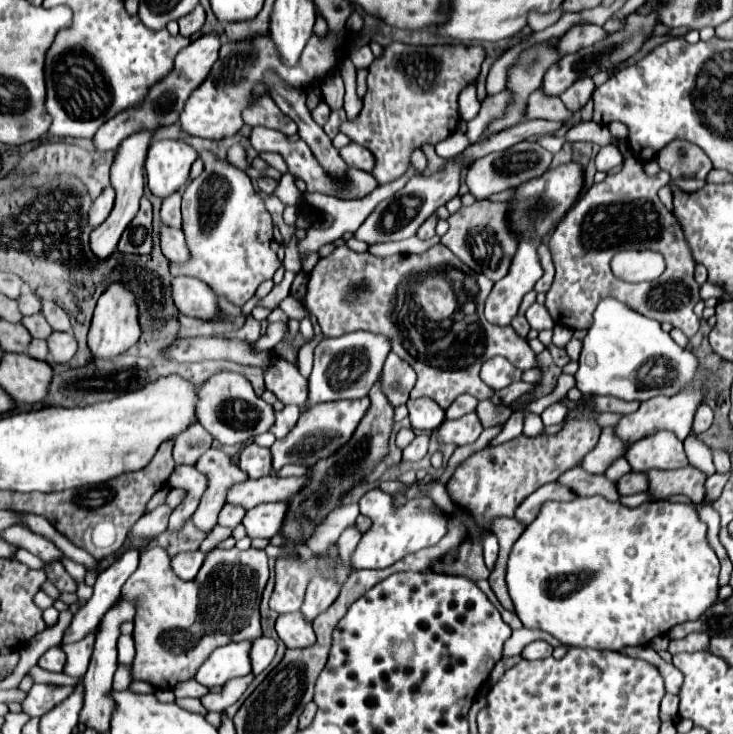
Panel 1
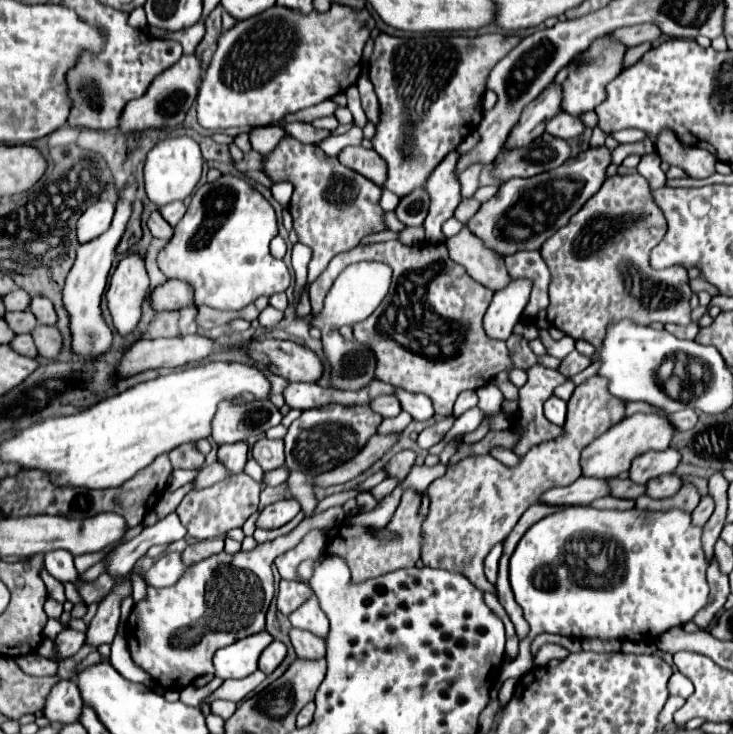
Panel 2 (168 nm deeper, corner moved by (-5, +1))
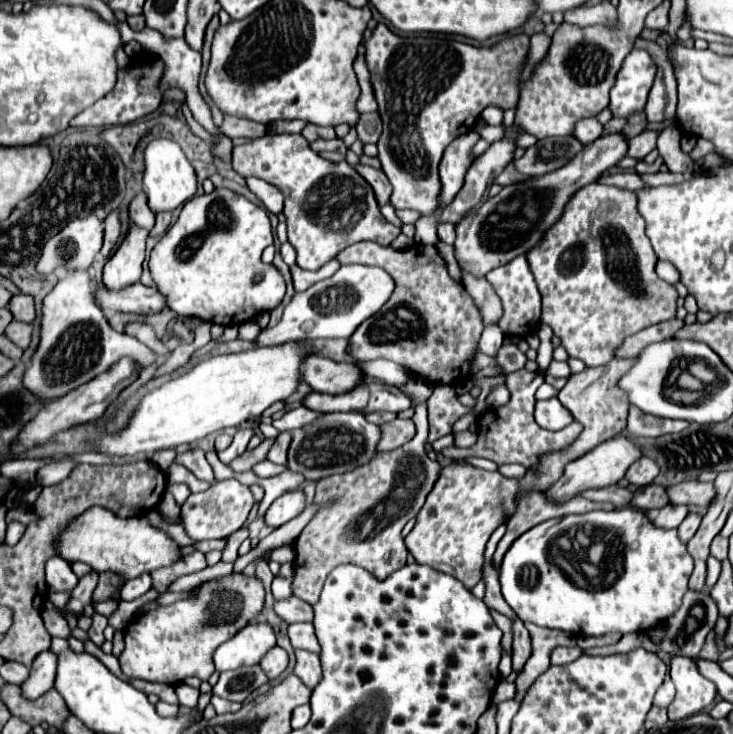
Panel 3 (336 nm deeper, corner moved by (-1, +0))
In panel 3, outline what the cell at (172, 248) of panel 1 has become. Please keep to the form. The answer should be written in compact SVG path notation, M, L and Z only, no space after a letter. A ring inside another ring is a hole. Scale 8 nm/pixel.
M138 193L132 201L130 201L130 205L128 205L128 215L130 215L130 219L136 223L136 225L140 225L140 227L144 227L144 229L152 229L154 227L154 213L150 211L150 207L148 207L148 203L146 203L146 195L144 193Z

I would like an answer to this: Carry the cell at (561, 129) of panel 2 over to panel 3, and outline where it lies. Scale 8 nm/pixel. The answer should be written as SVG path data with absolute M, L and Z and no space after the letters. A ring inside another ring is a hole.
M582 119L576 125L574 137L578 137L578 141L582 141L582 145L588 145L592 141L596 141L602 135L602 125L598 123L598 119Z

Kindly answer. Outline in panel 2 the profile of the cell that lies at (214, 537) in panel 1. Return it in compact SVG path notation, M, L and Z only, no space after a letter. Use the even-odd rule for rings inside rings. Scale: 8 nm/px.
M210 538L210 540L200 540L196 544L190 544L184 552L182 558L186 560L186 564L196 564L198 560L204 560L206 556L212 556L216 552L224 550L224 538Z

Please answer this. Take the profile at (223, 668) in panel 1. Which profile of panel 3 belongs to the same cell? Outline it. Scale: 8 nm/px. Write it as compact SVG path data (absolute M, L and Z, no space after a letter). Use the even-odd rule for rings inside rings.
M256 623L246 625L246 629L240 629L234 639L226 641L222 647L214 653L214 663L218 671L238 669L242 665L254 665L260 663L268 649L276 645L276 635L272 625L268 623Z

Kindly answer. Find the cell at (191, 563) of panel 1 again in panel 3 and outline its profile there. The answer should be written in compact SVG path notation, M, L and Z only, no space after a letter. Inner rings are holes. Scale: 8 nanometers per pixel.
M144 573L140 577L134 577L134 579L128 579L122 589L120 589L120 601L132 601L132 599L138 599L142 597L146 591L150 591L152 587L152 581L150 581L150 575Z

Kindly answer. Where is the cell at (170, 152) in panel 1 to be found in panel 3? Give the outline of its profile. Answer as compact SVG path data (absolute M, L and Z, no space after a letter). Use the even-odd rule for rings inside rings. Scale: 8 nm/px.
M156 139L146 147L146 169L142 183L144 183L144 193L148 197L148 205L154 213L174 211L178 205L190 201L198 189L194 167L184 157L180 145L170 139Z

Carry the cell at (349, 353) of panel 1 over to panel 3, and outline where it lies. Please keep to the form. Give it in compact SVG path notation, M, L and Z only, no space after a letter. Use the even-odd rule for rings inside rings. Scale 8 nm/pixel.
M342 265L332 277L314 283L306 291L294 293L286 305L282 319L276 327L264 329L256 337L256 347L274 347L290 339L336 339L350 337L360 323L380 311L394 291L394 279L382 267L368 265Z

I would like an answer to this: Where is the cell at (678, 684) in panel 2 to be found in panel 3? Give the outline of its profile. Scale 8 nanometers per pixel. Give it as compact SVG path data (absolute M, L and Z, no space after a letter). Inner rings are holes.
M666 677L666 681L662 683L662 687L656 691L654 705L656 705L656 707L668 707L672 699L674 699L674 685L672 685L672 681Z

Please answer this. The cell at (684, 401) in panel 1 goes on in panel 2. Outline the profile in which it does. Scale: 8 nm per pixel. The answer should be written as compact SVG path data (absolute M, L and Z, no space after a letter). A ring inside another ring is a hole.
M650 412L650 414L634 414L618 424L614 424L606 434L602 434L598 440L594 440L586 450L582 452L582 474L584 476L596 476L596 478L610 478L618 476L620 472L630 468L632 458L640 456L648 450L666 450L676 434L674 424L668 416Z

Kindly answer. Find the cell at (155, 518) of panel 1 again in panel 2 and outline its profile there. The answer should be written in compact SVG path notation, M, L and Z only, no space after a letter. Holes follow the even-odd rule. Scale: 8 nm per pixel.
M248 474L230 476L230 478L218 482L210 488L190 491L180 502L176 512L178 512L178 516L186 527L189 536L198 540L224 536L230 528L242 526L254 512L258 512L260 490L262 490L260 484L254 482Z

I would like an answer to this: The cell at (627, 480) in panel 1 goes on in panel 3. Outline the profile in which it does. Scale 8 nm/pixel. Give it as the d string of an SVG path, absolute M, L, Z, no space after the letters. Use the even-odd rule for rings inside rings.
M684 481L676 483L666 489L668 497L674 505L698 505L698 507L708 507L714 497L714 485L712 483L700 483L700 481Z

